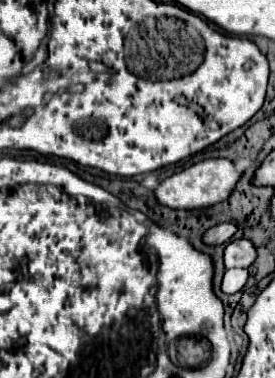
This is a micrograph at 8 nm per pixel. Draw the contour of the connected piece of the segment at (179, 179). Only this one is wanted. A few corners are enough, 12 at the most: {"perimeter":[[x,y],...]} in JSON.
{"perimeter":[[205,159],[161,181],[159,203],[205,209],[237,187],[231,159]]}

